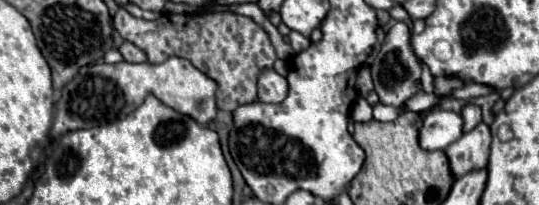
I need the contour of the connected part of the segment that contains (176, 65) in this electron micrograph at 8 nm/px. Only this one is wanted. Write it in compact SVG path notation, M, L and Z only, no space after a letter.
M125 41L119 51L125 61L115 63L115 65L107 65L107 63L91 65L85 75L79 73L61 89L61 95L55 101L55 117L53 117L53 127L49 133L51 141L57 141L59 135L75 131L75 129L91 129L91 127L107 125L111 123L111 119L123 119L129 113L133 113L145 101L147 95L155 95L167 107L183 115L189 115L197 123L209 123L215 117L217 85L215 81L199 73L199 69L195 69L187 59L169 57L161 65L145 63L147 55L129 41Z

